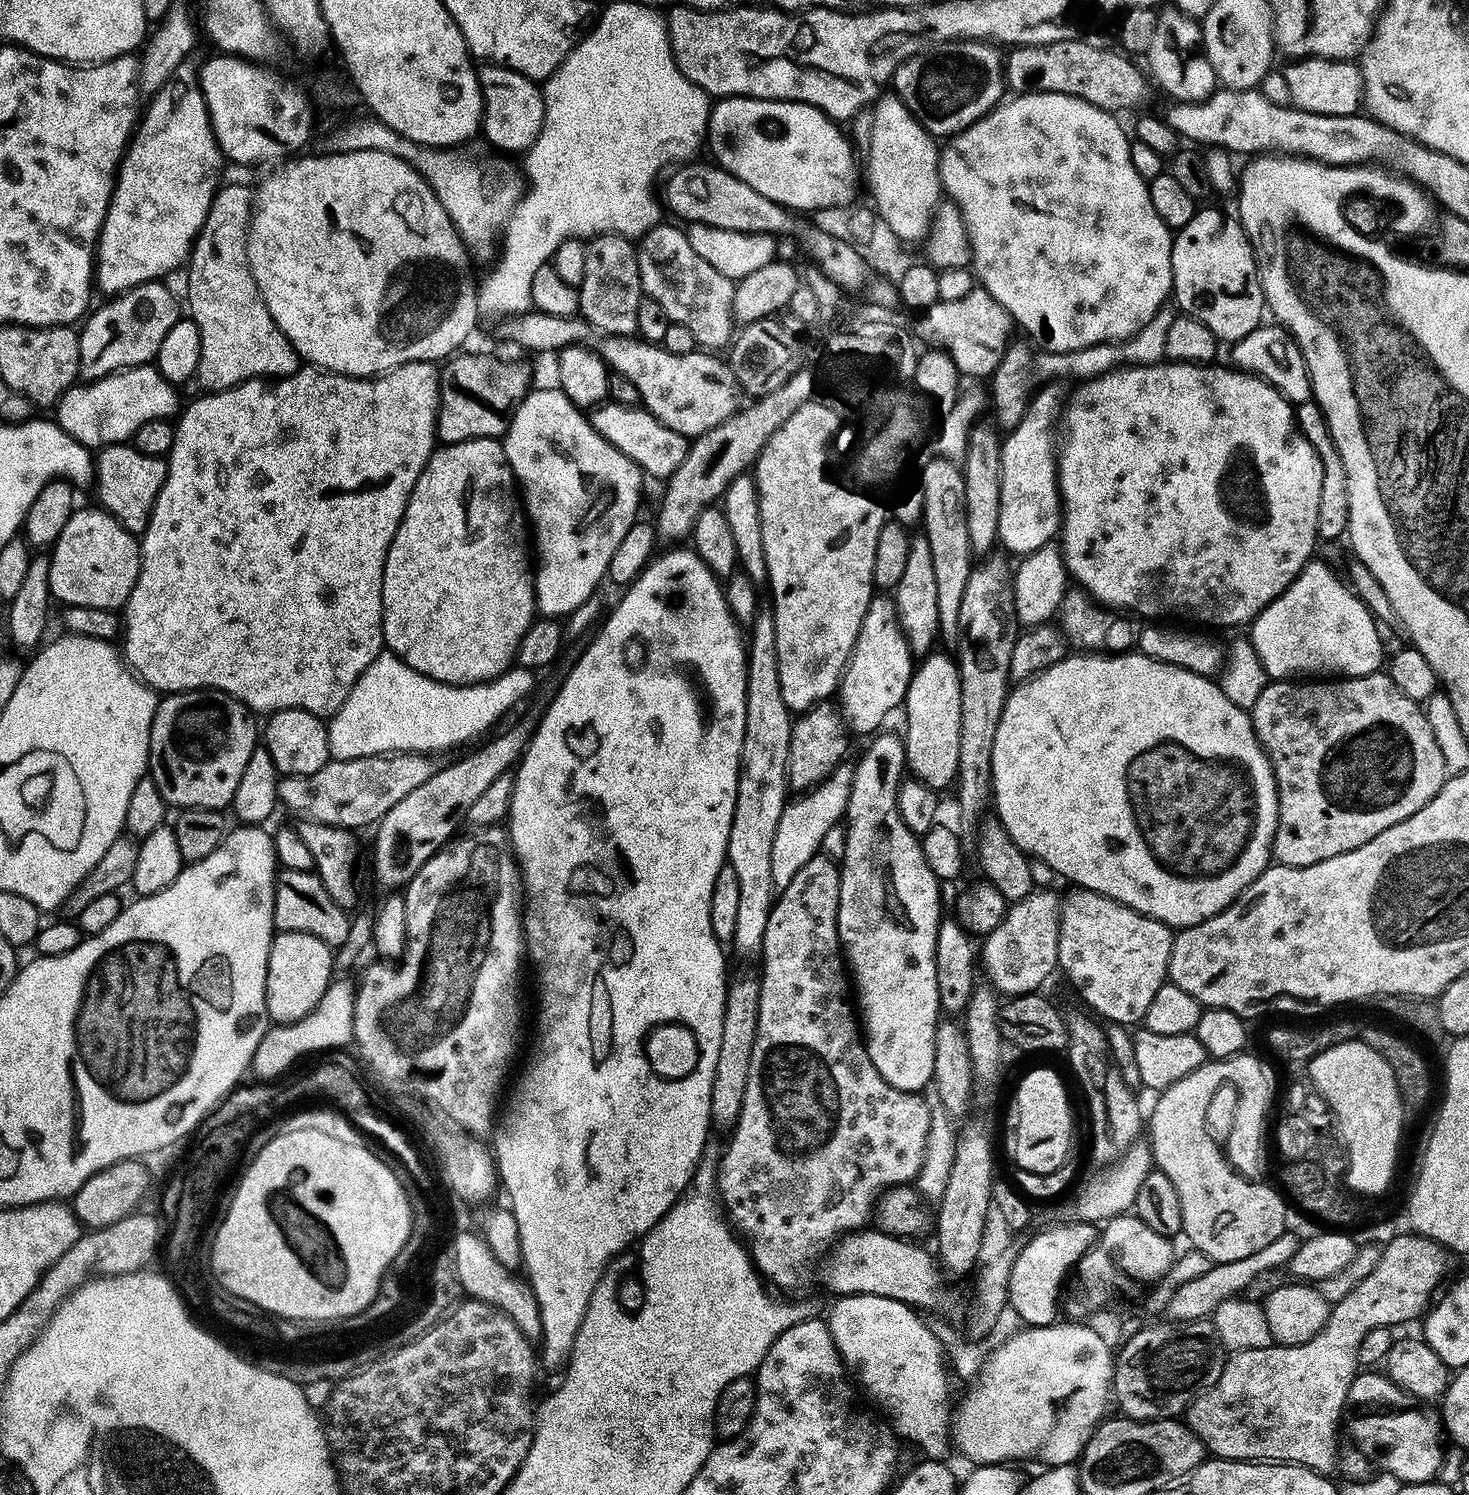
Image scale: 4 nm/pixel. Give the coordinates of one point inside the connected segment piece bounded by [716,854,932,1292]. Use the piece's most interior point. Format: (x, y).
(821, 1134)

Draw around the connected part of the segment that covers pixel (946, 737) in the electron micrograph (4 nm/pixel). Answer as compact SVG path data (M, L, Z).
M933 650L915 665L904 695L903 712L908 719L902 731L907 771L926 786L943 790L957 779L960 770L962 690L960 670L953 657L951 660L946 653Z

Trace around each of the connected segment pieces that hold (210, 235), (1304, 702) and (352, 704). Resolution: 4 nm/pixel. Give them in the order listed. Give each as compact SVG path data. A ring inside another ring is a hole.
M228 184L216 189L216 196L212 199L212 205L208 211L206 222L200 228L200 233L196 235L196 242L192 246L190 253L190 263L188 268L188 308L186 304L186 312L191 320L198 326L198 334L202 342L202 354L200 355L200 365L196 371L198 381L200 380L201 389L208 392L225 392L228 388L233 388L236 384L242 384L245 380L258 380L261 378L283 378L292 376L300 371L302 361L298 353L294 350L294 346L286 338L286 334L282 334L282 330L278 330L278 326L274 322L274 318L270 318L270 310L266 310L266 306L262 302L262 294L258 290L258 286L254 282L254 274L248 265L248 228L252 224L252 210L254 207L253 189L248 189L244 184Z
M1383 671L1372 672L1368 676L1350 676L1347 678L1316 678L1313 684L1296 684L1292 680L1277 680L1268 683L1258 694L1258 702L1250 710L1252 725L1256 731L1264 752L1272 764L1276 775L1276 789L1280 795L1278 806L1278 826L1272 839L1272 854L1275 863L1305 868L1314 866L1326 858L1334 858L1338 854L1346 854L1350 850L1358 850L1370 838L1382 834L1382 830L1390 830L1398 822L1410 818L1426 802L1430 802L1438 794L1438 790L1448 779L1450 773L1446 770L1446 762L1442 762L1442 750L1438 750L1438 741L1434 738L1434 730L1430 730L1427 711L1421 705L1415 704Z
M381 650L378 658L362 670L358 682L346 694L346 702L327 721L328 750L331 759L353 760L363 756L382 756L394 752L423 752L425 754L444 754L447 748L456 748L475 736L483 737L491 724L499 725L506 713L523 696L528 694L534 683L534 676L529 669L519 666L509 667L502 676L486 680L483 684L443 684L418 674L406 662L402 662L393 652Z

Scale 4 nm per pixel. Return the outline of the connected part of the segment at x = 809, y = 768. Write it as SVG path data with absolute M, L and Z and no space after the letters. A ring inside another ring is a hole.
M830 700L820 701L807 712L801 713L792 724L787 783L796 792L815 787L839 765L848 748L848 728L839 707Z

